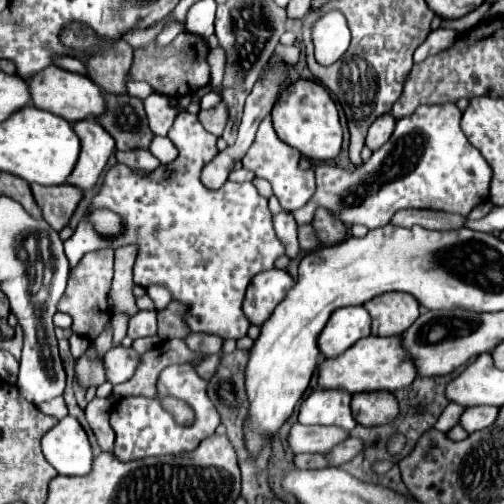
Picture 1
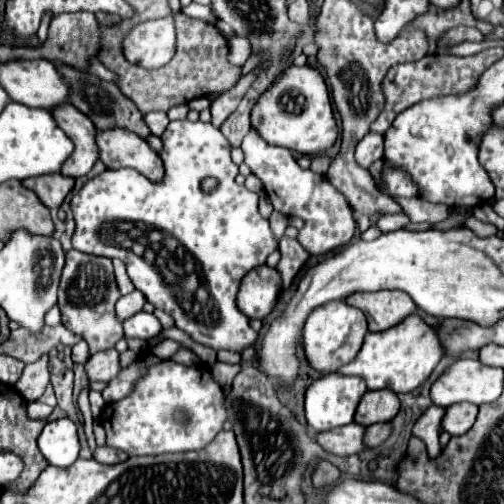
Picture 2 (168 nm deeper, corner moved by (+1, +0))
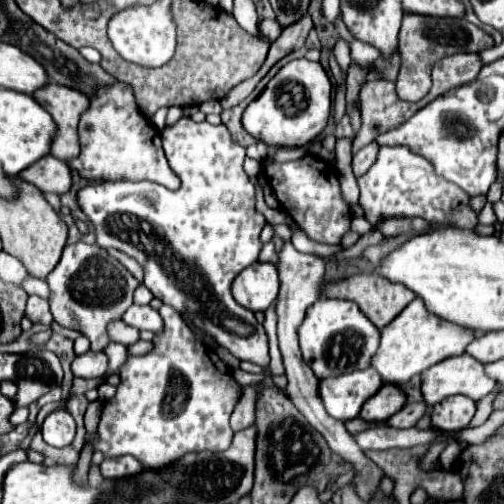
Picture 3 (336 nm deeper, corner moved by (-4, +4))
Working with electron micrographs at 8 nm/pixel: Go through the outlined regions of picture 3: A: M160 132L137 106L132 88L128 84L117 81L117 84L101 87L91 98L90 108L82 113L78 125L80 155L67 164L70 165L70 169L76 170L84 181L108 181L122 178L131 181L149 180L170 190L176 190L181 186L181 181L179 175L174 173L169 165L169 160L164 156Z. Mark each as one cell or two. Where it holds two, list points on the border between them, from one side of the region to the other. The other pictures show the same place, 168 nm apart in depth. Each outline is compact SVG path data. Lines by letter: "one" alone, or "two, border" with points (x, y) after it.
A: one

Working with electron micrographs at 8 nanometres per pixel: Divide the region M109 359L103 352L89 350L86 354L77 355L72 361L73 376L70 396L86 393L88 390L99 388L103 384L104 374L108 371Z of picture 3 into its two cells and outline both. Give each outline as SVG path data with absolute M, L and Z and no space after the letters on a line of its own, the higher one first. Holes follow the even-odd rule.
M92 349L86 354L77 355L71 364L73 376L84 379L104 377L108 368L108 356L103 351L93 352Z
M75 377L72 380L72 388L70 388L71 392L70 392L70 396L72 395L77 395L77 394L82 394L82 393L86 393L88 390L93 390L93 389L97 389L99 388L99 386L101 386L101 384L103 384L103 377L98 377L98 378L79 378L79 377Z

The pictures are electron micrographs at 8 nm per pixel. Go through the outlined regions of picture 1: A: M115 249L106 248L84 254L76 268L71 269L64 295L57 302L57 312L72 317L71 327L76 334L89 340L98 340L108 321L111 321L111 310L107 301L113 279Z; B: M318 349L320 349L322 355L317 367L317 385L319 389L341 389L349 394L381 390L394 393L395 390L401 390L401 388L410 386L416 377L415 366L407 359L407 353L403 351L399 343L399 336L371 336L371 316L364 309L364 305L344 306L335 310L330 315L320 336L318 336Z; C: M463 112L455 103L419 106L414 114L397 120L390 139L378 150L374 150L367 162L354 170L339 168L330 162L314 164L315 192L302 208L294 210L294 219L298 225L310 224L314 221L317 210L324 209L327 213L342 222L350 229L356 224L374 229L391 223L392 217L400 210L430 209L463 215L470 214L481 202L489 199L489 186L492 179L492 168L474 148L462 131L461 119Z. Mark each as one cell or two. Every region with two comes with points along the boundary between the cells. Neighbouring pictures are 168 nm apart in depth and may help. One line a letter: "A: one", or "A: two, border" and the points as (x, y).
A: one
B: two, border (370, 335), (361, 337), (338, 355), (322, 357)
C: one

